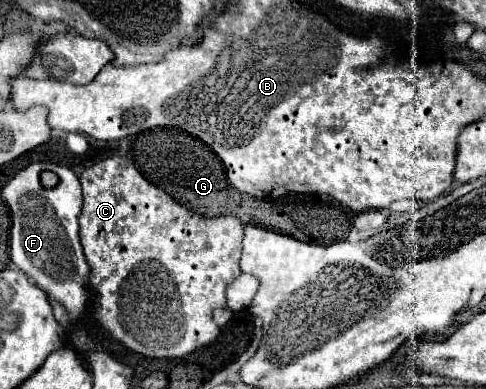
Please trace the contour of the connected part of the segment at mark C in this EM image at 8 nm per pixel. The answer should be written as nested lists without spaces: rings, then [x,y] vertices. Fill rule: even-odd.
[[[108,157],[84,169],[80,175],[84,207],[78,217],[80,243],[90,267],[94,321],[110,339],[150,359],[184,357],[212,343],[220,329],[212,323],[212,311],[226,307],[224,291],[240,275],[240,249],[244,225],[238,217],[200,217],[176,203],[166,191],[148,183],[126,157]]]

